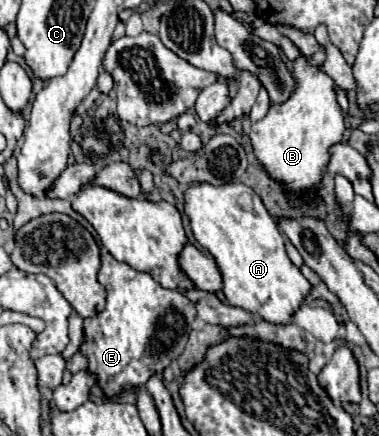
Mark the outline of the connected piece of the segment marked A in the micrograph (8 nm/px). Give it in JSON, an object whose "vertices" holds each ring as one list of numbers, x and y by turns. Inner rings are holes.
{"vertices":[[202,182,184,190,184,214,190,220,190,228,198,246,216,260,216,266,224,282,222,292,226,294,228,304,244,308,248,312,256,312,260,314,260,318,274,324,290,322,294,310,304,302,312,286,286,256,284,236,280,234,278,224,272,220,272,216,264,208,260,196,250,186,240,182,232,182,224,186,212,186,208,182]]}

